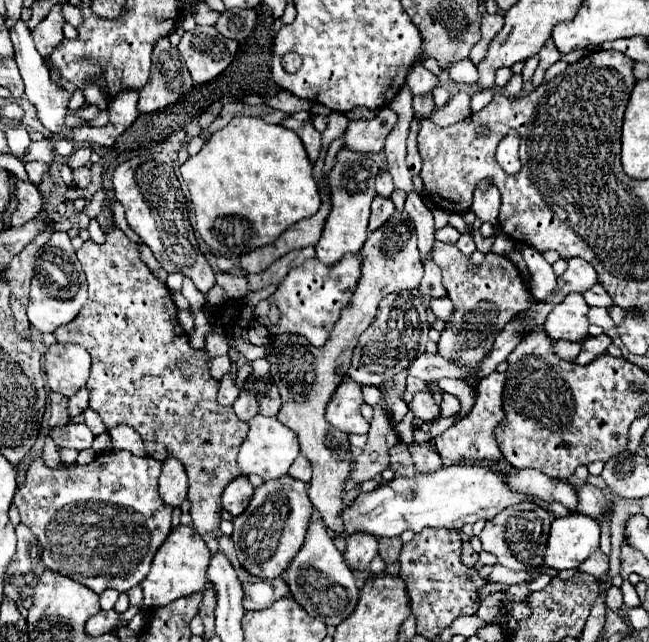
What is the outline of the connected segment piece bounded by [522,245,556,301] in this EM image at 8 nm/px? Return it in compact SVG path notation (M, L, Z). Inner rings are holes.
M522 245L522 255L524 261L528 265L528 271L532 275L532 283L530 283L530 291L538 301L544 301L556 287L556 275L552 271L552 265L532 247Z

